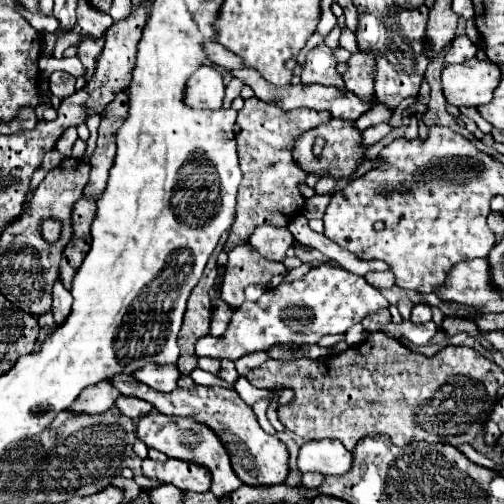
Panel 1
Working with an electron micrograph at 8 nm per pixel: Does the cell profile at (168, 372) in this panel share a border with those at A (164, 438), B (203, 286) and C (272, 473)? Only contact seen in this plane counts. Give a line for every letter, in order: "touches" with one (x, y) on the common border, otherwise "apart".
A: apart
B: touches (178, 369)
C: touches (152, 387)

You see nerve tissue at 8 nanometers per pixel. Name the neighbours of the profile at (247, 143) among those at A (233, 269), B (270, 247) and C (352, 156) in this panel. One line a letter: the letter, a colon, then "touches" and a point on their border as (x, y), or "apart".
A: touches (236, 245)
B: touches (266, 224)
C: touches (292, 148)

